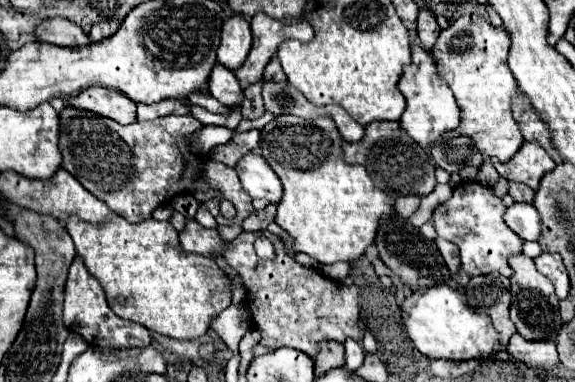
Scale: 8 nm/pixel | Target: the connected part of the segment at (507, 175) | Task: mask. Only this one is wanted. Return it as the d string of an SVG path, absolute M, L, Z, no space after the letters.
M536 141L524 143L508 163L500 163L496 159L492 159L492 163L504 179L524 183L530 189L538 189L542 175L556 167L548 151Z

